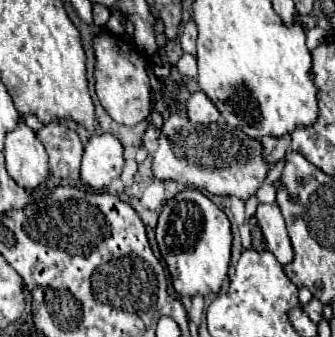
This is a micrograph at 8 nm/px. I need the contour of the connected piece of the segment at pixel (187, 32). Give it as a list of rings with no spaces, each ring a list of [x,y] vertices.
[[[190,18],[190,20],[184,24],[182,36],[180,36],[180,42],[182,42],[182,50],[184,50],[184,52],[190,52],[190,54],[194,54],[194,52],[196,52],[196,38],[198,38],[198,32],[196,32],[194,20]]]

